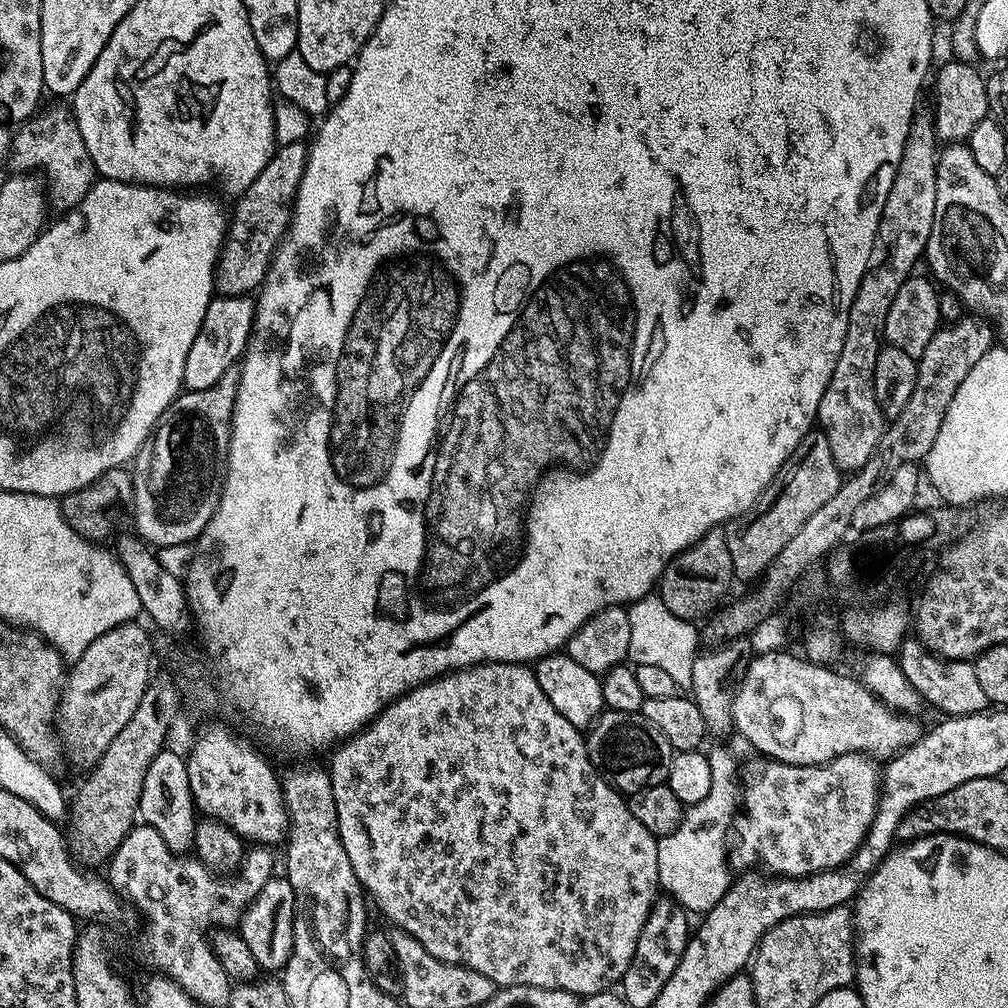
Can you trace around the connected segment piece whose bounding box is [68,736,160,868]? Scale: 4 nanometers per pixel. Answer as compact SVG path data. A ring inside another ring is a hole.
M140 736L140 740L120 740L120 744L112 744L112 752L108 752L108 760L103 760L93 767L92 772L75 795L78 799L76 813L68 816L72 824L73 840L78 842L79 854L86 858L91 867L115 857L121 848L122 836L128 827L130 814L139 809L144 778L151 762L148 756L156 752L156 740L160 736Z

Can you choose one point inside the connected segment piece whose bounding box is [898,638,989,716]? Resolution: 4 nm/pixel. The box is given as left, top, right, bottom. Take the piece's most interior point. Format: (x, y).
(952, 685)

